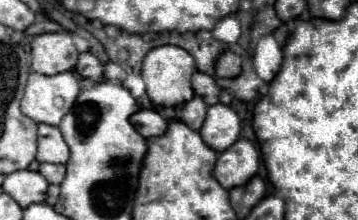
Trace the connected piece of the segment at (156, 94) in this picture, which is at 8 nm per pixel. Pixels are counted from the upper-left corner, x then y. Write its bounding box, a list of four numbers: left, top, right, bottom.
[141,46,195,106]

